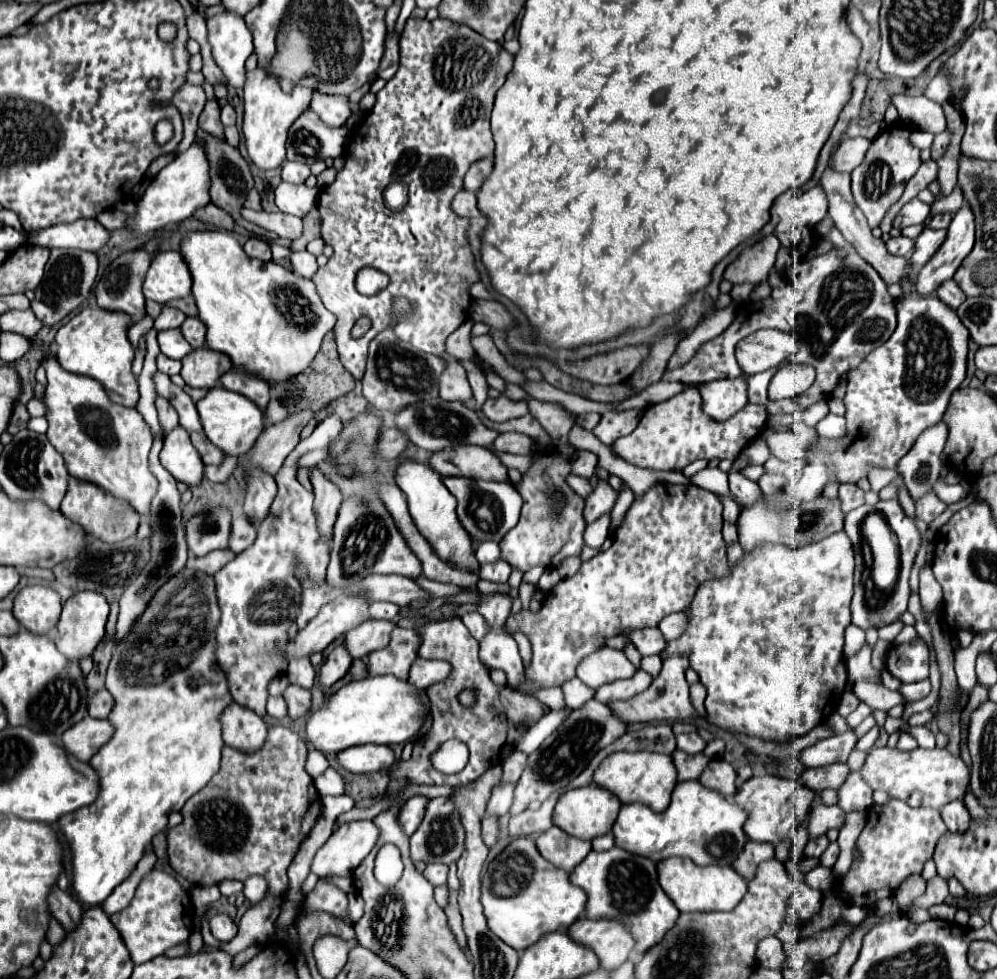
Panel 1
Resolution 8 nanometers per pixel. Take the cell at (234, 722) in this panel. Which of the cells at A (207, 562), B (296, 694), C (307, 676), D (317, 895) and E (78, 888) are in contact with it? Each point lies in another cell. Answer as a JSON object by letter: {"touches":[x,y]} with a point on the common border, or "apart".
{"A":"apart","B":"apart","C":"apart","D":"apart","E":{"touches":[220,722]}}

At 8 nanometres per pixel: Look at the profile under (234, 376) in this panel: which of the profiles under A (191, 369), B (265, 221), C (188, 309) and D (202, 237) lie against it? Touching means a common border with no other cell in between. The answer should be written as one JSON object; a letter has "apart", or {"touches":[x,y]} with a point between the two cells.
{"A":{"touches":[223,375]},"B":"apart","C":"apart","D":{"touches":[255,374]}}

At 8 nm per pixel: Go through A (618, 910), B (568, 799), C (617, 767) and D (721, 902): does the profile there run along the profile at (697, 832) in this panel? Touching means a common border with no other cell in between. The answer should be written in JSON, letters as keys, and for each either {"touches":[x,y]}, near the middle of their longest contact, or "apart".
{"A":{"touches":[635,853]},"B":{"touches":[616,818]},"C":{"touches":[651,808]},"D":{"touches":[694,862]}}

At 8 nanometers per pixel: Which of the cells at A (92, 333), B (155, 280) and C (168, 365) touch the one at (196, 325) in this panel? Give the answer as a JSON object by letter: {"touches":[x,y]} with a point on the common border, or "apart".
{"A":"apart","B":"apart","C":"apart"}

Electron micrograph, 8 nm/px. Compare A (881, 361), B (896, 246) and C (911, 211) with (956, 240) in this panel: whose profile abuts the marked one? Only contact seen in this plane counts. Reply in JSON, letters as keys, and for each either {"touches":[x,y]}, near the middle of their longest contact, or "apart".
{"A":{"touches":[922,294]},"B":"apart","C":"apart"}

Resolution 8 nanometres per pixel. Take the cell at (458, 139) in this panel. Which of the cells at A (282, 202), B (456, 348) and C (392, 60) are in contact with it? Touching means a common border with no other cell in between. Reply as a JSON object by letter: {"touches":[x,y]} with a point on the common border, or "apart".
{"A":{"touches":[318,198]},"B":{"touches":[450,335]},"C":{"touches":[399,60]}}

